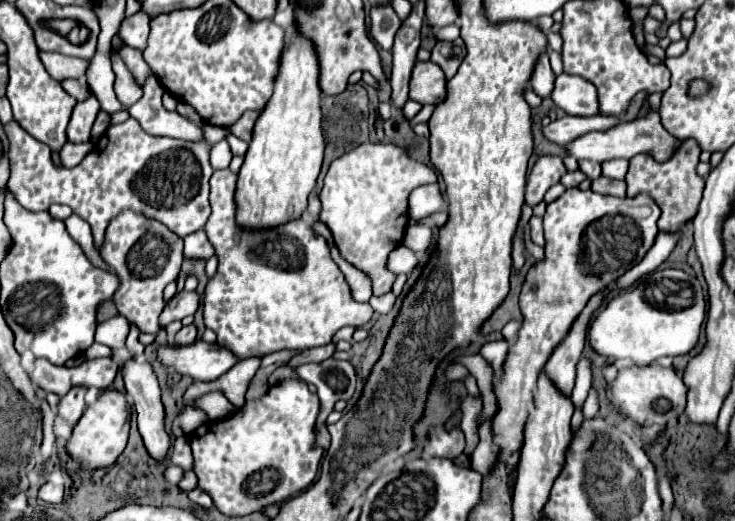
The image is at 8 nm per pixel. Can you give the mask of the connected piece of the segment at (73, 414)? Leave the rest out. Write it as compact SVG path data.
M78 386L78 388L72 388L66 396L60 398L60 410L58 410L58 416L68 420L68 422L78 422L80 416L84 414L84 396L86 396L86 386Z

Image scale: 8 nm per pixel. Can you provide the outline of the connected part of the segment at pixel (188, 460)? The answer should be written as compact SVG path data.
M182 436L176 439L174 442L174 449L168 453L170 461L174 462L175 465L182 467L183 470L192 470L193 468L193 457L191 452L190 443L186 436Z

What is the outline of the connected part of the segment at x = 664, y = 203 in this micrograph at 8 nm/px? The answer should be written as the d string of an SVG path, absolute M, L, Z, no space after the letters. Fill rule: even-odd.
M684 140L680 152L676 152L676 156L668 160L668 164L656 164L650 156L634 156L630 160L630 168L626 174L628 196L646 192L660 204L662 208L660 230L666 232L683 230L697 214L706 182L706 179L698 176L696 172L698 162L700 162L700 146L694 140Z

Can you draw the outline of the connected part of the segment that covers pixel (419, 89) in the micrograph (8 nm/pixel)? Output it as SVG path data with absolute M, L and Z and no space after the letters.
M418 62L412 70L410 98L424 104L440 104L448 96L448 80L434 62Z

